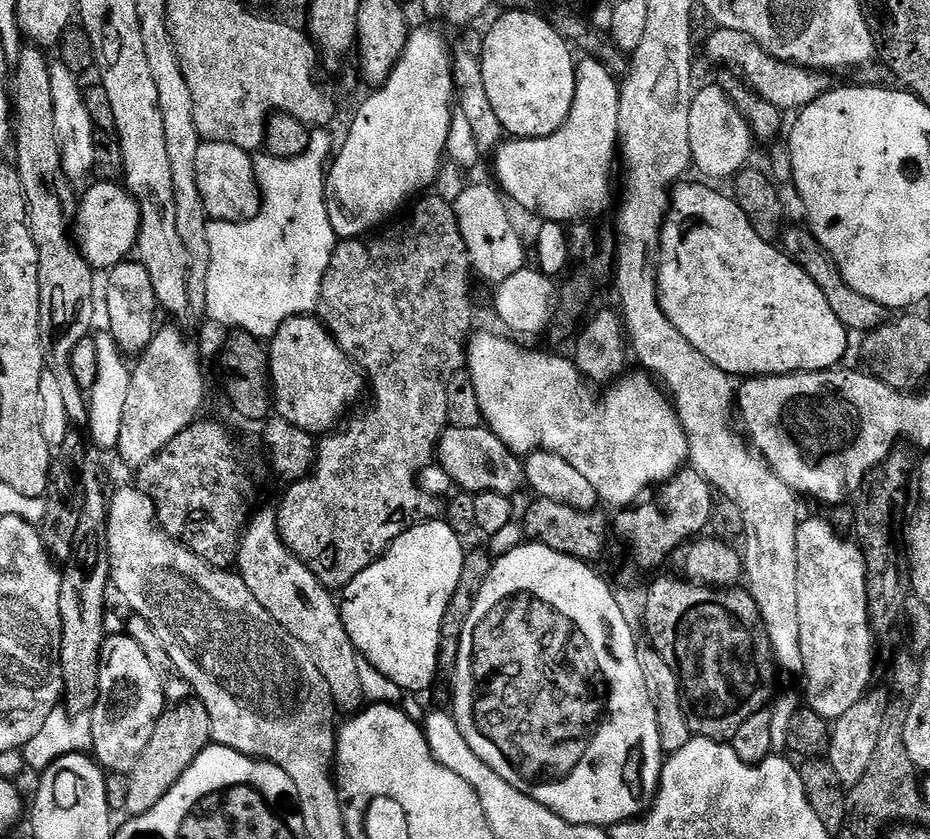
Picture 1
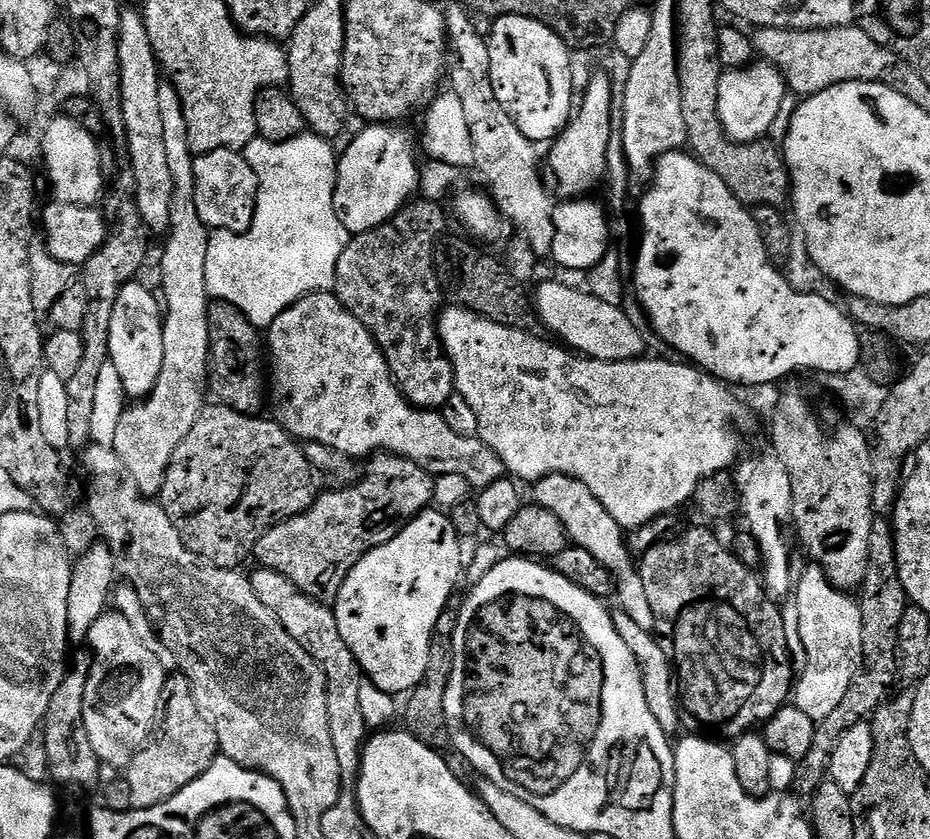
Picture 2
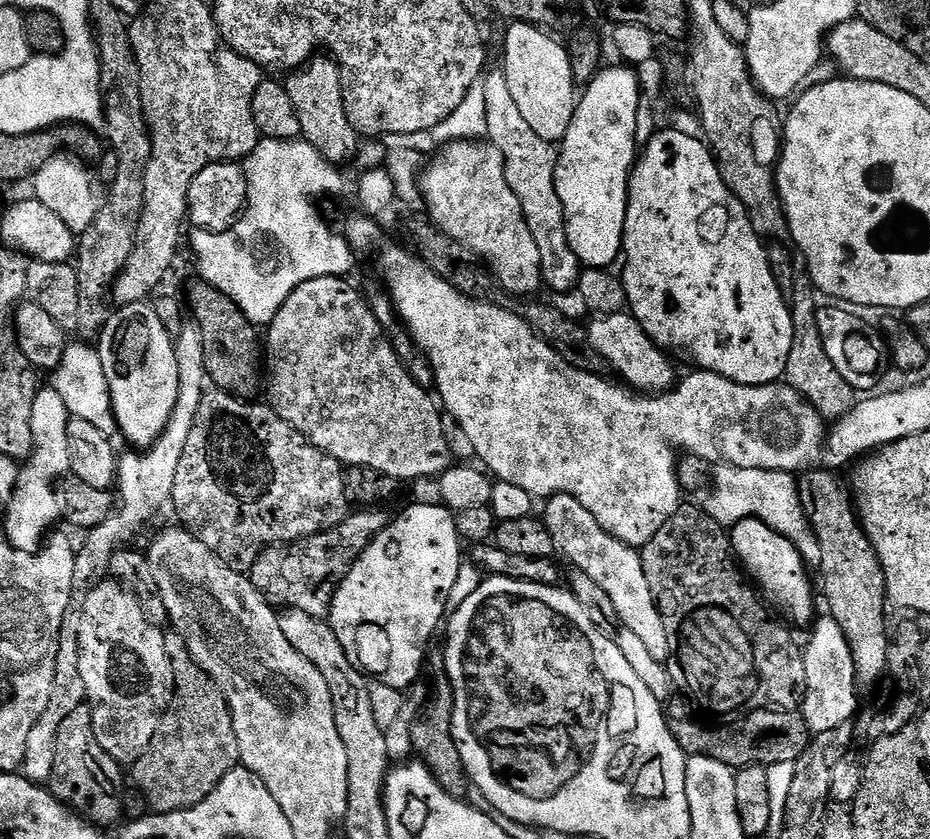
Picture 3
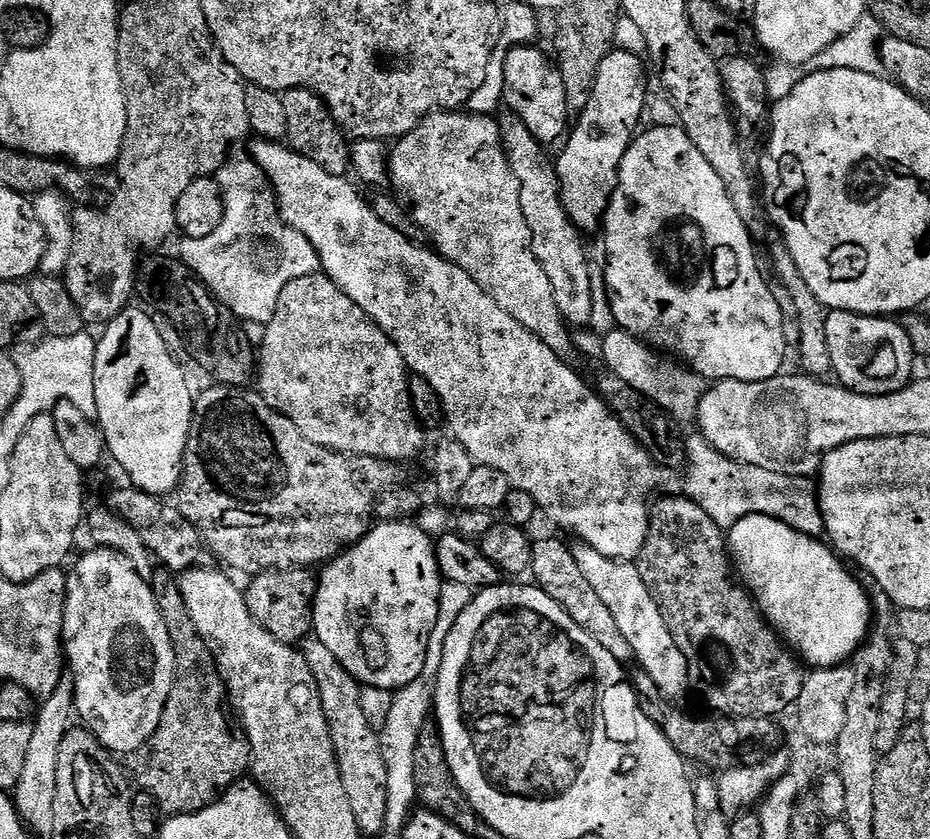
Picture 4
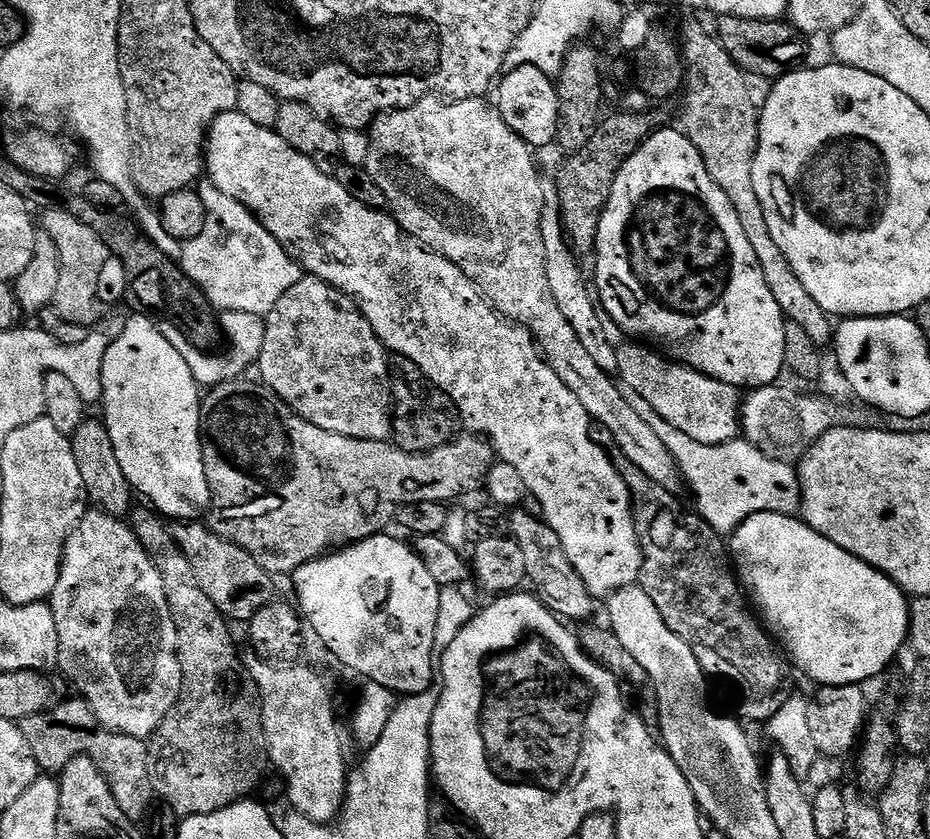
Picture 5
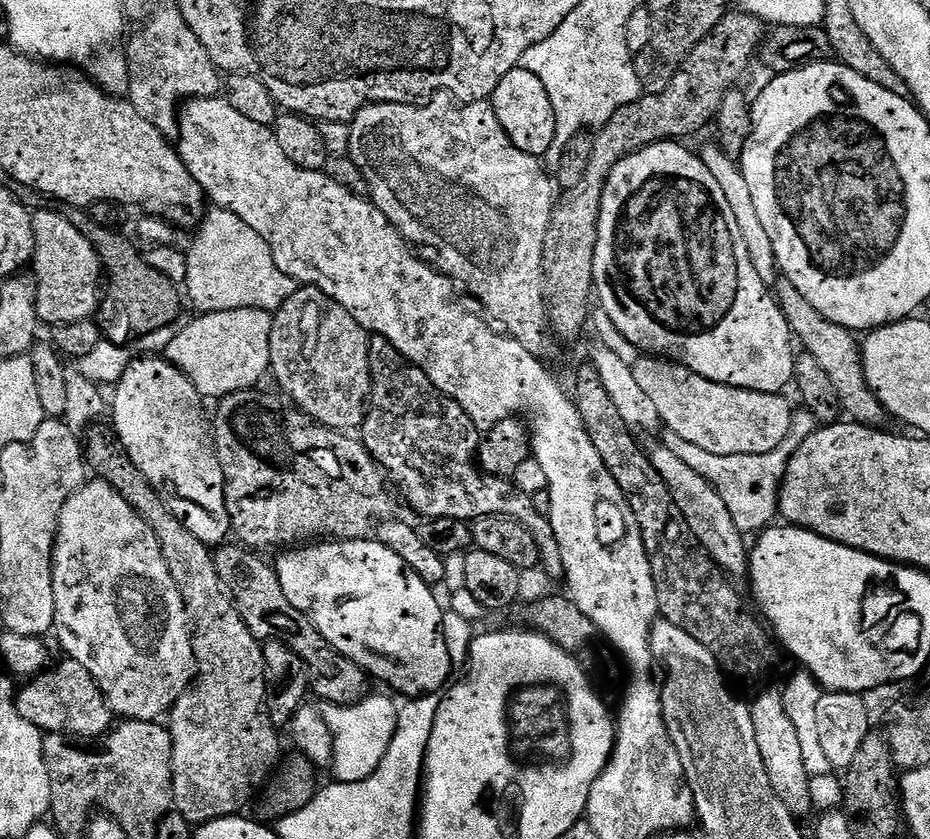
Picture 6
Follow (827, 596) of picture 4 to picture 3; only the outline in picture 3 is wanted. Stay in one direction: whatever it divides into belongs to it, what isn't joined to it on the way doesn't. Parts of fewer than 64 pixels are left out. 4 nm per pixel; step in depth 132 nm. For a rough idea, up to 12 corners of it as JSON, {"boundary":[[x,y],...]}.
{"boundary":[[754,519],[732,551],[793,625],[812,616],[810,572],[795,545]]}

